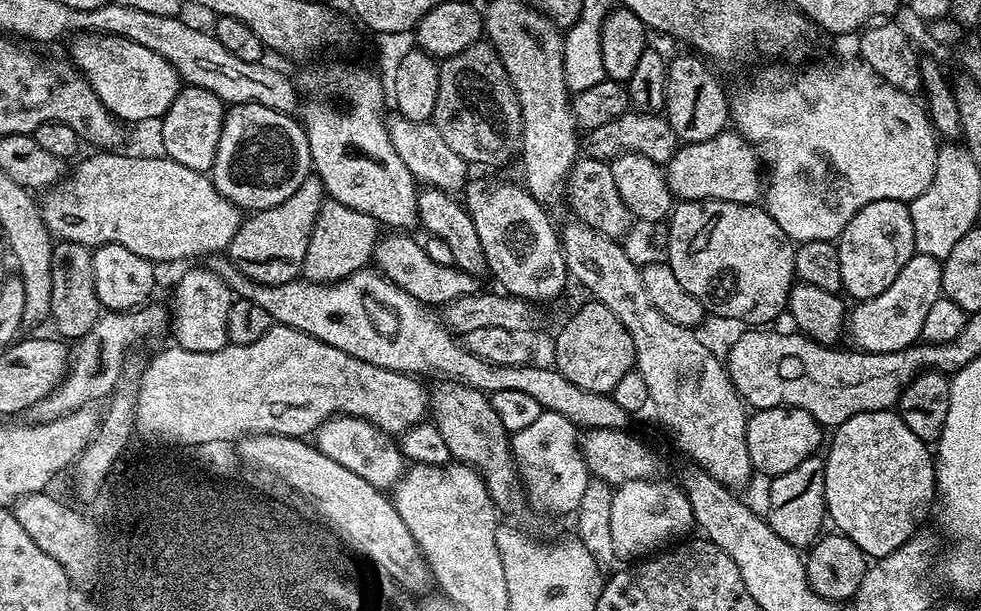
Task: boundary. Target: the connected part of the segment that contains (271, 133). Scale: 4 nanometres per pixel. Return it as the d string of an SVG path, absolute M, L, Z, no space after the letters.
M233 104L225 111L210 175L212 184L231 204L249 213L278 206L306 182L312 171L308 136L295 115L261 104Z

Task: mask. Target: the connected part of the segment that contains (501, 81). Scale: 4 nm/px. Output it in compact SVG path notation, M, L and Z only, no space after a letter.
M477 42L466 46L458 54L447 57L440 64L438 78L438 102L434 106L431 123L435 124L438 134L454 154L458 154L469 165L476 164L504 164L518 148L520 138L520 103L516 97L514 86L506 74L500 61L500 55L487 42Z

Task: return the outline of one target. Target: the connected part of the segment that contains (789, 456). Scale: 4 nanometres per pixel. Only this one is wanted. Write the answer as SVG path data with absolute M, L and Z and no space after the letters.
M761 408L753 411L748 418L746 426L746 450L750 450L750 462L757 473L760 472L765 478L781 476L786 474L786 470L794 470L794 466L799 466L806 462L806 458L817 455L820 448L820 432L822 426L806 410L801 408Z

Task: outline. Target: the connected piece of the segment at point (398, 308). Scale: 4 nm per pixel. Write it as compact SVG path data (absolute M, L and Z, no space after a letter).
M216 254L211 257L210 269L214 274L218 274L218 278L222 278L222 282L226 282L226 286L230 286L232 293L239 299L255 302L257 306L266 309L266 314L270 314L270 318L275 323L285 324L294 330L302 330L354 358L362 358L362 362L370 362L374 366L382 366L386 370L409 374L437 372L437 377L457 380L458 383L476 388L485 394L498 390L522 390L525 394L538 398L543 411L562 414L563 417L570 418L582 430L589 428L614 430L629 427L629 412L622 410L622 406L618 406L618 402L614 402L611 395L582 390L582 386L574 386L574 382L562 378L562 374L557 372L555 367L539 368L535 362L522 366L498 366L478 358L472 351L464 347L452 329L437 313L436 316L432 313L435 311L429 305L415 300L413 296L406 294L406 290L402 290L395 282L387 280L380 271L373 270L371 267L361 268L360 271L347 276L345 280L334 280L326 284L313 284L312 281L303 278L297 278L285 284L259 284L246 278L246 274L242 274L242 270L233 266L232 261L224 254Z

